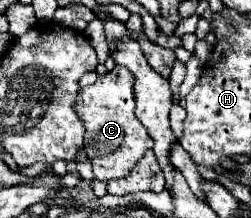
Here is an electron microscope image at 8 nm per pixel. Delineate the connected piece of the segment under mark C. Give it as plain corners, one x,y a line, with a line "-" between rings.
115,65
113,71
101,75
93,85
81,87
73,109
85,127
85,153
93,163
95,179
121,179
121,175
127,175
135,167
147,149
153,149
153,139
149,139
149,133
135,117
133,73
127,67

